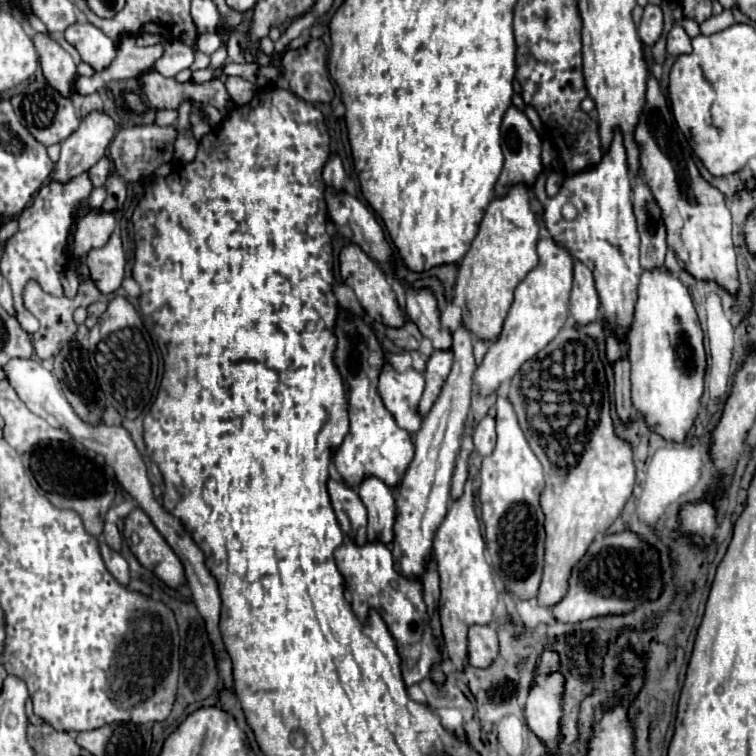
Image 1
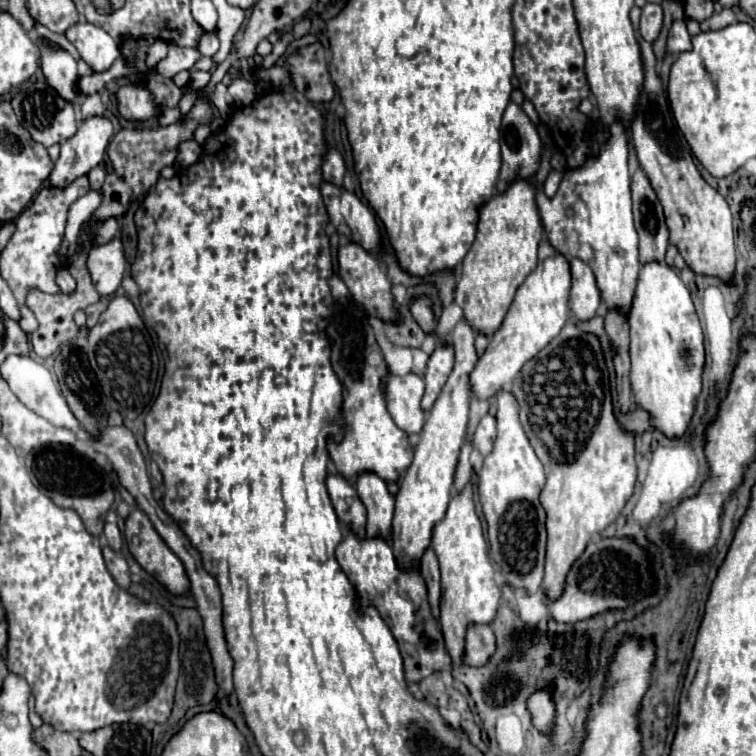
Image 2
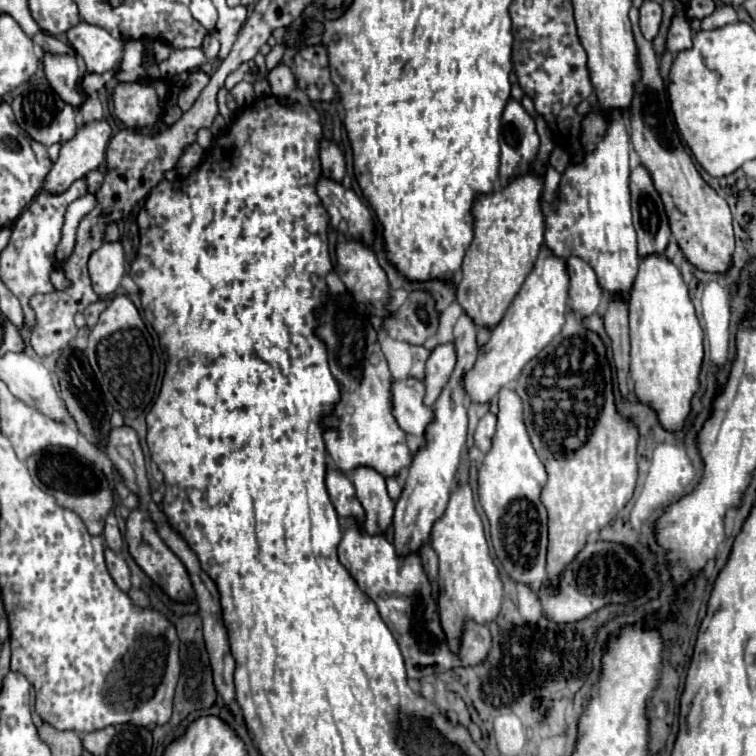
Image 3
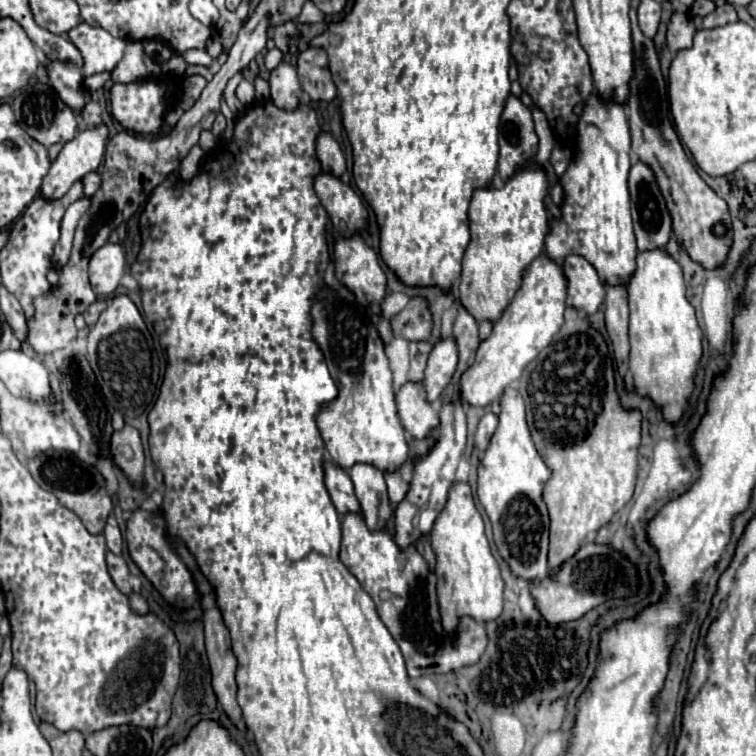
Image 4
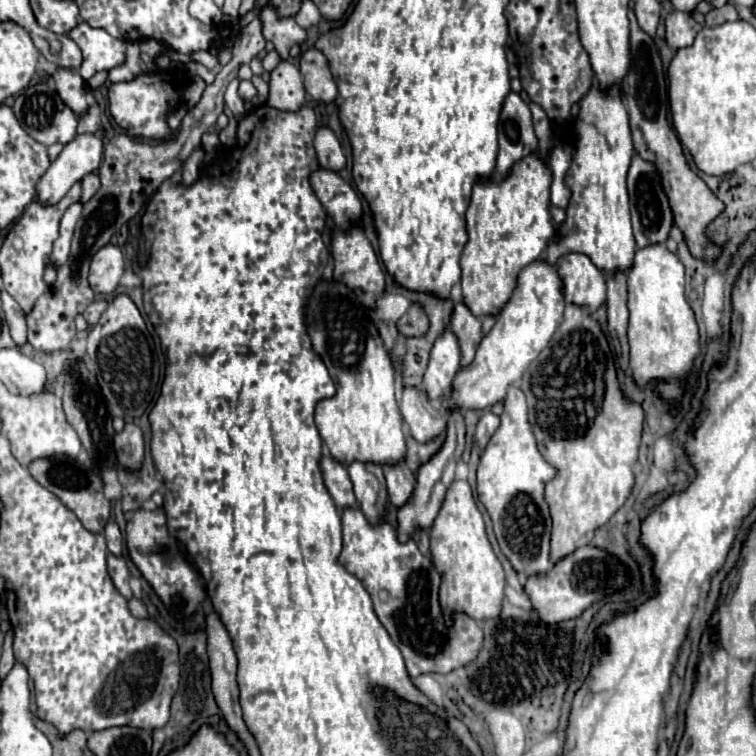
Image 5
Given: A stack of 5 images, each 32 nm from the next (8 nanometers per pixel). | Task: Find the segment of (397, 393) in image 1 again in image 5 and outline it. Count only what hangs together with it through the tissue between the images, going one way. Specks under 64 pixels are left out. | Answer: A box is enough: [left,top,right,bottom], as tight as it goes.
[400,386,444,442]

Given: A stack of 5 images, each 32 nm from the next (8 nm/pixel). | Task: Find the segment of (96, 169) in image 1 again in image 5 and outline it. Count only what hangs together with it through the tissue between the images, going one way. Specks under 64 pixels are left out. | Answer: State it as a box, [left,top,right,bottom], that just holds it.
[80,174,100,202]

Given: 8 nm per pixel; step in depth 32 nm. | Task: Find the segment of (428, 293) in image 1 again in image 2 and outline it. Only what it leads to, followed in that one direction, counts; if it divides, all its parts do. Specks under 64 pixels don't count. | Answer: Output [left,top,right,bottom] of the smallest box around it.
[410,296,436,336]

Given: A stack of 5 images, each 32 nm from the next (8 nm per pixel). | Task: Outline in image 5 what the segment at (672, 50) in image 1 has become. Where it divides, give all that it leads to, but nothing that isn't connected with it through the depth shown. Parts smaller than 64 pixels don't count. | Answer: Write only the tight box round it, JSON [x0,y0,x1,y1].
[665,10,700,50]

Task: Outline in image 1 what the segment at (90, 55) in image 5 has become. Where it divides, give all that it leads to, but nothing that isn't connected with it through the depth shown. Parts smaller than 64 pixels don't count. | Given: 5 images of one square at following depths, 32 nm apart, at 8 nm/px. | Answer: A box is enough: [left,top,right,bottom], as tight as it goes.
[64,24,116,70]

